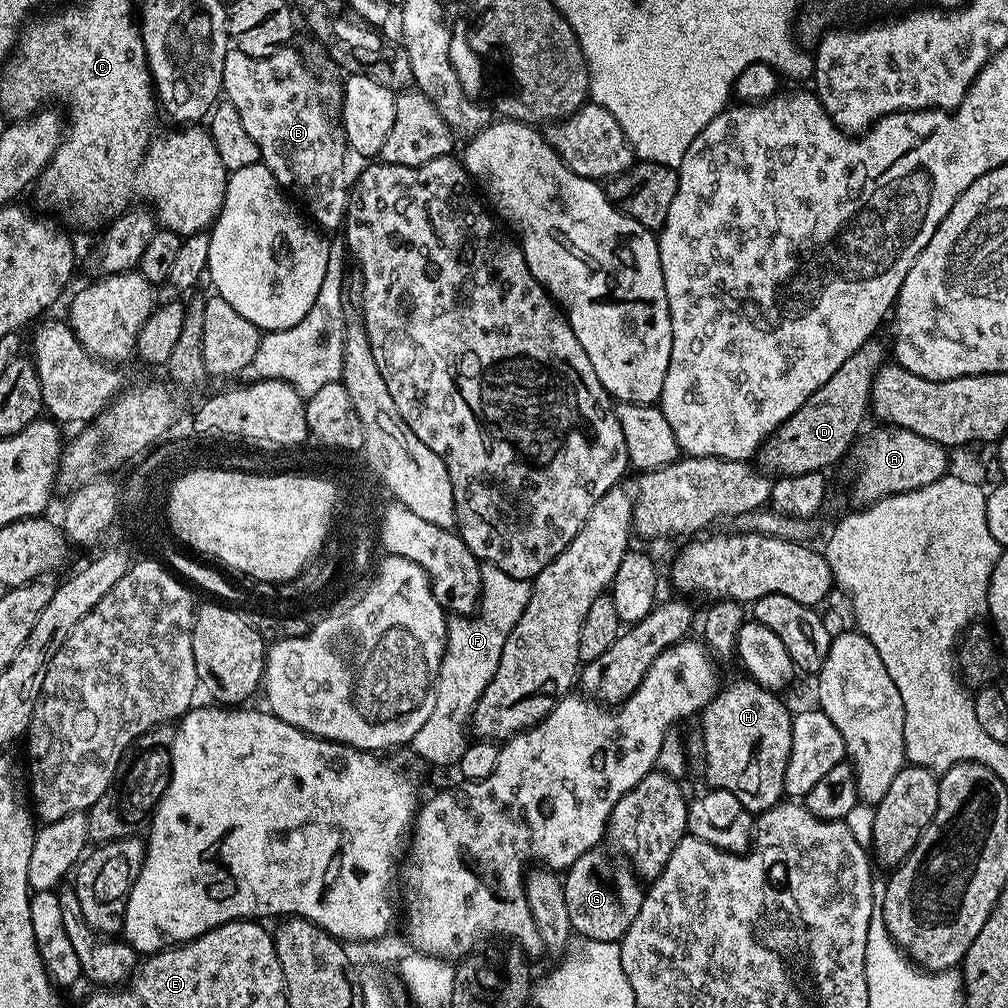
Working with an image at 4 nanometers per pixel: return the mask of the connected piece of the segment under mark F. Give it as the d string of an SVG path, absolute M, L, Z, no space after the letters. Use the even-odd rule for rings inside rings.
M484 564L480 570L480 607L478 614L452 616L448 621L448 637L442 654L442 662L436 679L436 701L430 718L426 718L422 730L414 734L410 748L428 764L436 768L459 765L462 754L470 743L469 728L472 712L482 690L490 686L494 670L502 658L502 646L510 638L510 630L522 618L526 602L530 602L532 585L527 580L510 578L493 564Z

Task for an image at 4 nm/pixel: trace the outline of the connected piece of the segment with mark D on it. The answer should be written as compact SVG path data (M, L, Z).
M876 338L867 340L855 354L846 358L846 362L838 366L836 373L821 388L814 390L814 394L810 394L810 398L806 398L806 402L798 410L794 410L794 414L786 418L786 422L782 422L782 426L778 426L778 430L774 430L771 436L760 445L754 460L765 473L789 476L807 472L824 472L831 464L838 463L847 450L849 453L861 435L860 427L863 426L864 419L869 419L870 416L872 383L876 377L876 371L886 362L884 348L878 341L879 339Z

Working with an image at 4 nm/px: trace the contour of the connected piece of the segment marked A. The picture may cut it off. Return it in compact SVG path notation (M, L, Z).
M892 426L884 431L888 432L865 435L855 445L856 481L852 484L852 496L857 500L857 505L867 506L887 496L918 490L949 475L950 452L944 445L930 442L930 438L922 438L922 434L914 434L905 428Z

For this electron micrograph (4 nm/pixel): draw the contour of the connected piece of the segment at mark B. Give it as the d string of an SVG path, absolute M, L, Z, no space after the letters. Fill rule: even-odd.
M292 46L280 48L270 54L270 58L250 58L250 54L229 50L222 66L223 95L227 103L238 110L243 128L258 145L262 163L270 170L270 174L274 174L281 188L303 205L307 215L321 229L339 229L348 215L350 195L350 180L344 177L346 145L337 133L336 136L332 133L332 124L328 121L330 112L318 91L318 80L313 69L304 65L303 58L294 49Z

